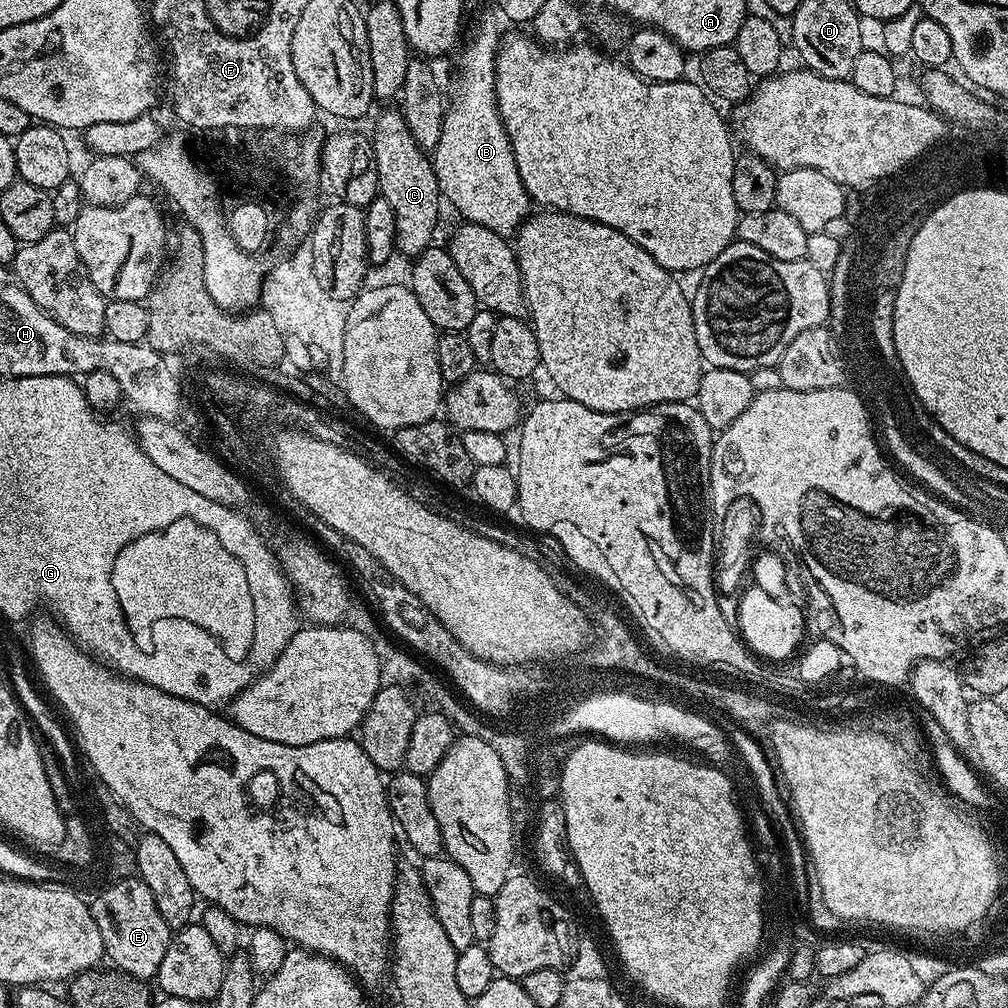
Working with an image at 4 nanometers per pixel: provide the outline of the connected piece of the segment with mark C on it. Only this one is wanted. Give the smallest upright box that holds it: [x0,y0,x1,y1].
[372,126,442,257]

